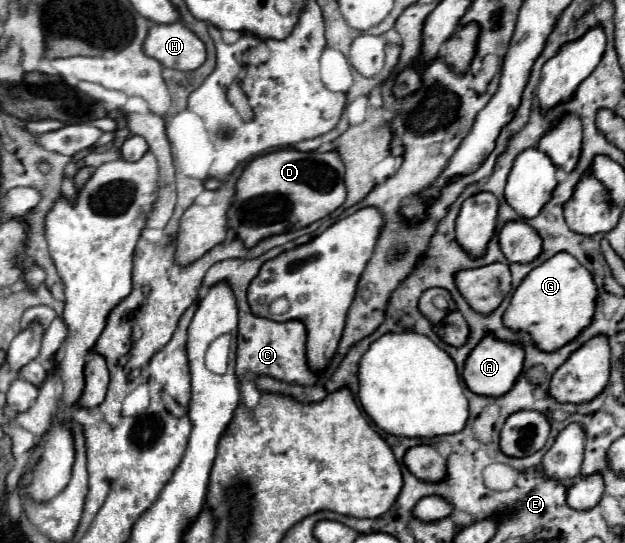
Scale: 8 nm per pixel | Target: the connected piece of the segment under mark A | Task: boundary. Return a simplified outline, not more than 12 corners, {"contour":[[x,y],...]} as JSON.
{"contour":[[488,334],[466,358],[474,394],[512,390],[524,368],[522,346]]}

